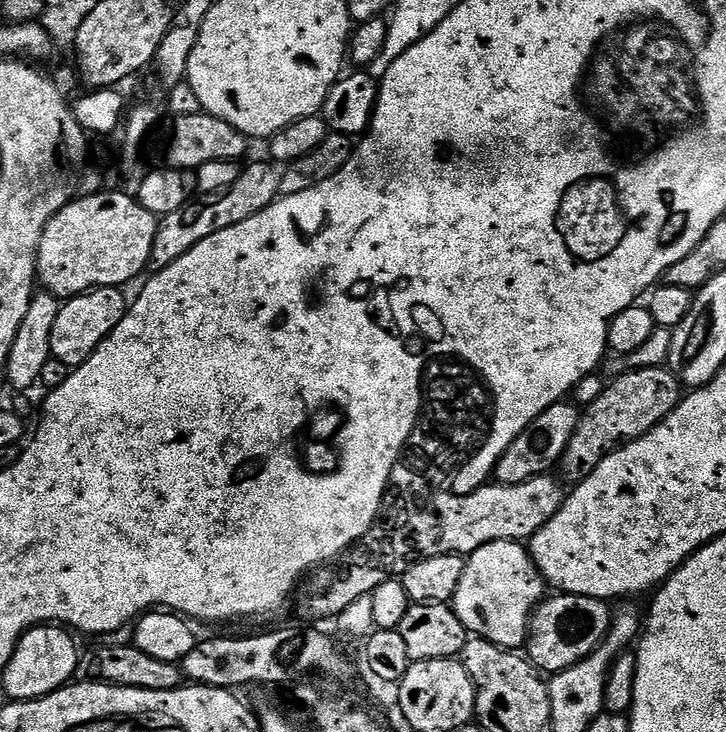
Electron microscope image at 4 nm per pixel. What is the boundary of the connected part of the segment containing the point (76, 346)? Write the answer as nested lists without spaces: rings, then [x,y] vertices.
[[[94,288],[91,292],[84,292],[81,296],[65,299],[60,305],[58,318],[54,318],[52,331],[52,355],[61,360],[69,370],[78,367],[102,341],[122,322],[128,310],[129,301],[124,300],[120,288]]]

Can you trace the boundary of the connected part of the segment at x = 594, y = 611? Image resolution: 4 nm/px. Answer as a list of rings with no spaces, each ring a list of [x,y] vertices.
[[[567,594],[549,595],[536,605],[528,621],[527,659],[541,673],[547,674],[574,666],[604,641],[608,627],[612,625],[612,613],[613,609],[602,600]]]

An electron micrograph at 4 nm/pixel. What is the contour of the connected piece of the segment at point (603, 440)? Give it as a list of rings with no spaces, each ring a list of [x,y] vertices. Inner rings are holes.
[[[665,366],[663,368],[638,368],[621,372],[615,377],[613,384],[609,383],[602,394],[598,394],[598,398],[594,398],[594,402],[587,405],[581,411],[580,421],[574,430],[574,438],[570,438],[570,446],[566,446],[564,451],[564,459],[562,461],[562,469],[564,468],[563,479],[569,480],[569,485],[575,486],[589,476],[594,470],[594,466],[598,466],[598,462],[602,462],[602,458],[609,452],[615,452],[617,448],[621,448],[623,444],[629,444],[631,440],[637,440],[646,435],[654,426],[658,426],[664,421],[668,415],[680,404],[682,399],[682,385],[680,379],[672,373],[671,368]]]

